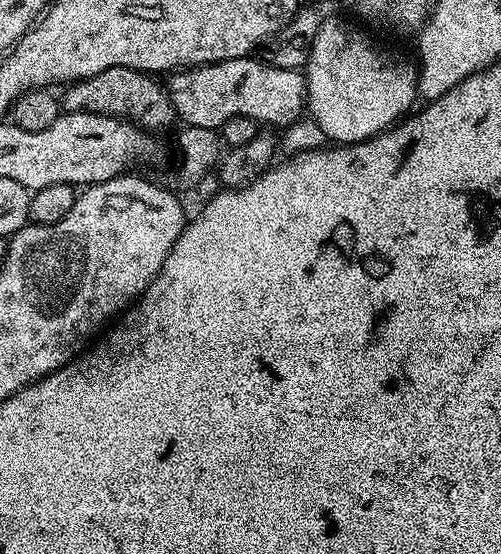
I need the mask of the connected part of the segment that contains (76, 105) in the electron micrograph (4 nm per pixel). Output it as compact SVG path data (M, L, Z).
M112 66L112 70L100 70L100 74L92 74L92 78L87 80L75 80L65 89L66 93L61 93L60 108L63 113L67 112L91 112L101 116L114 116L118 120L128 120L132 124L145 128L151 134L159 134L165 128L170 128L176 124L176 113L170 101L169 91L157 84L153 75L137 72L128 66Z

